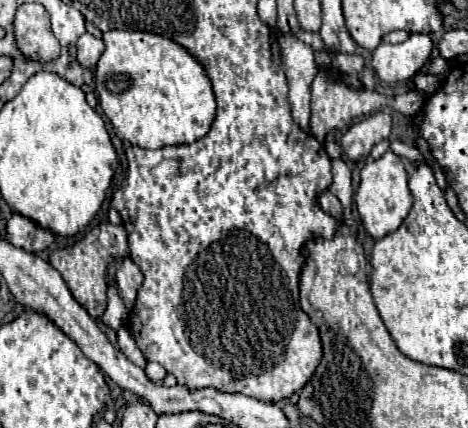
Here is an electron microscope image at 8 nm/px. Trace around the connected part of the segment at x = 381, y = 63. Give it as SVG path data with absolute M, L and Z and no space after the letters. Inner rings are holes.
M412 33L404 43L380 43L372 55L372 69L386 83L414 77L432 57L434 43L426 33Z

